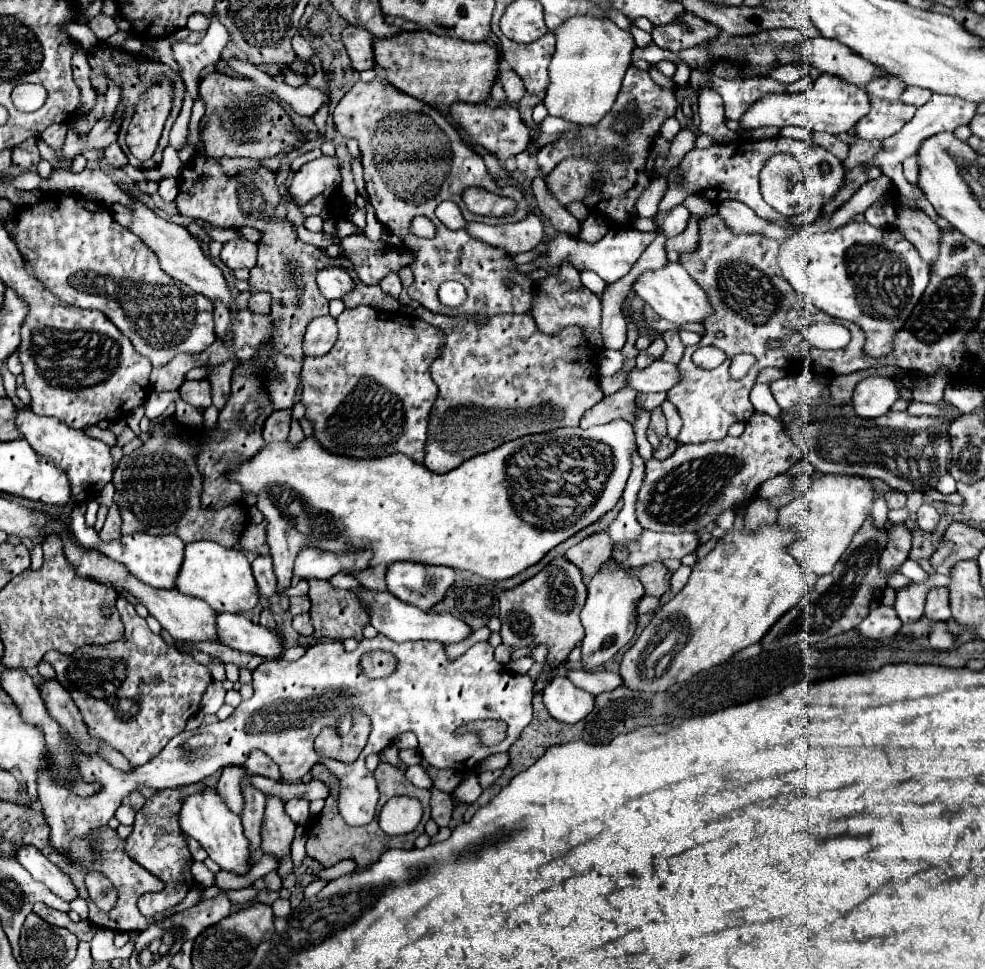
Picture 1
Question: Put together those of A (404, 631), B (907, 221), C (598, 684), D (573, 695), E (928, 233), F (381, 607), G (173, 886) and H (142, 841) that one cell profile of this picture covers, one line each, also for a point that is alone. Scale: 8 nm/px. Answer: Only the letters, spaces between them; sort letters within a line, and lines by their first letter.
A F
B E
C
D
G H

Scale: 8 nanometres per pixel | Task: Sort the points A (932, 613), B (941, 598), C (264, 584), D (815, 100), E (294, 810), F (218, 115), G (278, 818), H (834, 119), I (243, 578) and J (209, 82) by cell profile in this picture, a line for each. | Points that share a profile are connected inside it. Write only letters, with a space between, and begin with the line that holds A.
A B
C
D H
E
F J
G
I

